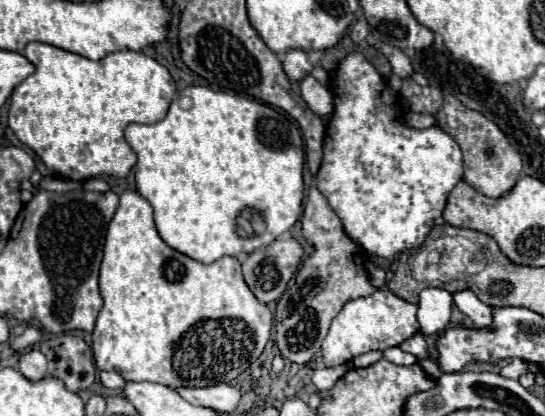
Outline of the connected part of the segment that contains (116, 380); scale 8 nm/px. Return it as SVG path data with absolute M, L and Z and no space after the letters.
M114 370L112 372L100 372L100 382L102 382L102 386L116 388L116 390L120 390L124 386L124 378Z

